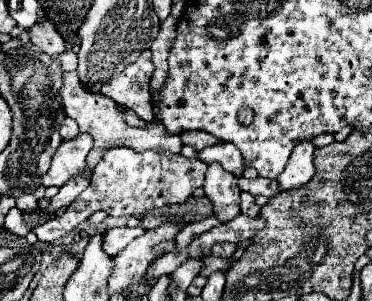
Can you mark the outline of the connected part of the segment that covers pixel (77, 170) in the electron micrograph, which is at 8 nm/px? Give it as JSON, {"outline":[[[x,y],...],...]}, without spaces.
{"outline":[[[80,134],[74,140],[62,142],[58,152],[54,154],[50,170],[42,176],[44,186],[64,186],[74,176],[90,178],[86,156],[92,150],[92,136]]]}

